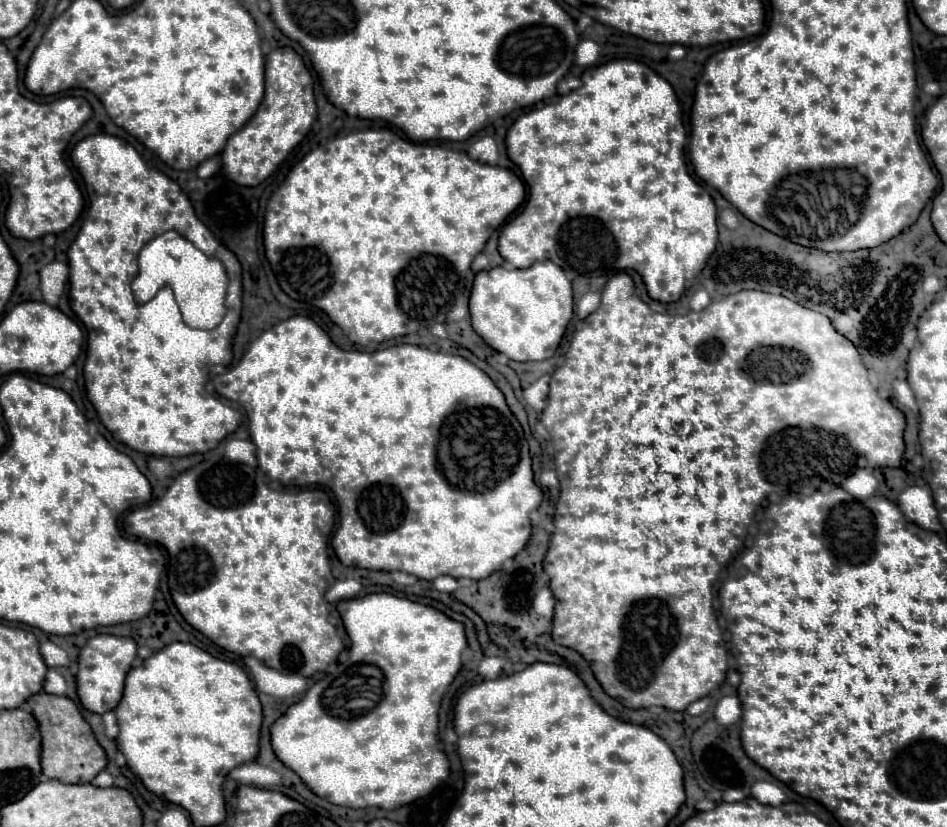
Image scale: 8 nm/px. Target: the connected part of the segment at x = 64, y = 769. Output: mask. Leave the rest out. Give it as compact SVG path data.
M37 693L29 701L31 713L39 721L39 731L43 737L41 751L41 767L43 775L57 779L61 783L91 783L97 773L101 773L107 765L105 749L95 739L89 723L83 719L79 707L69 697Z

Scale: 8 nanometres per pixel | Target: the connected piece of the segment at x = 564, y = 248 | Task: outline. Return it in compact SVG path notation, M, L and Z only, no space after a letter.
M617 59L605 65L595 65L587 69L581 79L583 79L583 85L579 89L571 91L569 95L563 95L557 103L551 103L551 105L545 105L541 109L533 109L521 115L513 123L513 127L507 131L507 139L505 139L507 153L511 161L519 165L523 179L529 185L529 201L527 201L527 207L523 207L523 213L513 217L503 227L499 235L499 253L507 263L511 263L517 269L531 267L535 261L541 261L541 259L551 259L553 251L555 251L555 265L559 265L561 269L571 269L577 275L585 275L585 277L595 277L607 271L635 269L645 279L651 299L663 301L663 303L677 301L685 289L685 283L703 271L703 265L715 251L719 233L717 233L717 209L711 195L687 171L687 161L685 161L687 133L681 121L675 91L651 67L629 59Z

